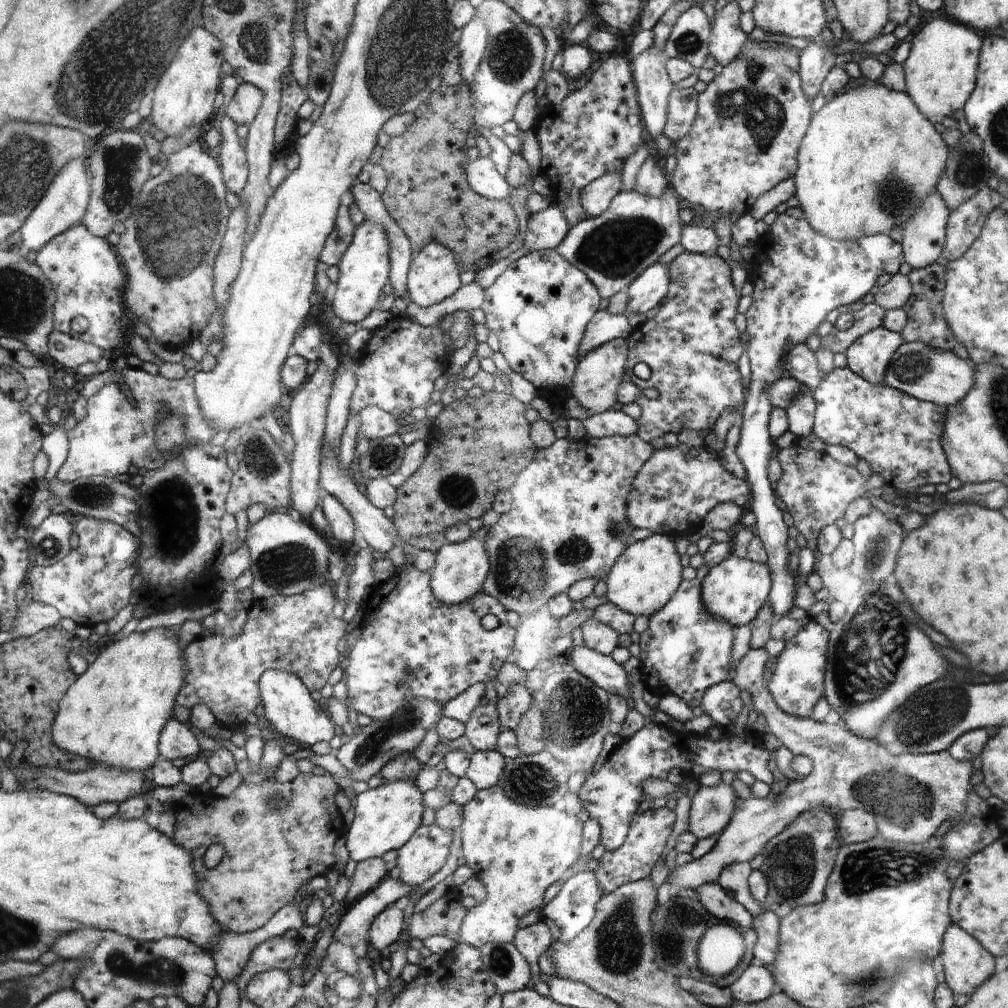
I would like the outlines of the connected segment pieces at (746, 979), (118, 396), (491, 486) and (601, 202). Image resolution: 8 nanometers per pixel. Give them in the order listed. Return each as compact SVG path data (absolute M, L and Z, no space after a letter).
M757 966L745 968L741 976L727 988L727 994L735 1002L745 1002L745 1004L763 1002L773 992L775 992L775 982L769 968L757 968Z
M127 368L123 370L123 380L117 384L105 384L93 398L87 398L83 400L85 406L87 406L87 416L77 422L71 432L69 432L69 444L71 444L71 454L69 454L69 460L65 462L65 466L59 470L59 480L61 482L73 482L77 478L99 478L99 476L109 476L109 478L115 478L115 476L121 476L125 472L129 472L131 466L137 466L137 468L145 468L147 472L155 472L155 470L163 470L165 464L169 462L171 454L163 454L157 446L157 424L161 424L165 418L181 418L183 420L183 442L179 446L179 454L183 454L181 450L187 450L187 448L201 448L205 444L209 444L209 440L219 432L217 428L209 426L209 422L205 420L203 412L201 412L201 406L199 406L199 398L197 398L197 392L195 392L195 378L189 374L187 378L183 380L169 380L165 378L161 372L157 376L153 374L147 374L143 370L133 370L133 368Z
M485 392L481 398L465 396L465 400L455 400L435 418L433 426L437 426L439 432L433 432L433 444L429 446L427 460L403 486L397 486L399 502L393 506L393 522L409 552L415 554L417 550L429 550L437 554L447 544L449 528L481 520L481 516L493 508L497 492L511 492L515 488L519 476L529 468L531 460L535 460L535 454L539 452L535 440L531 438L533 424L529 424L525 416L527 410L529 406L509 392Z
M621 170L603 174L597 180L593 180L591 184L587 184L581 192L581 202L583 202L587 216L597 218L599 214L603 214L607 210L611 198L621 192L621 186L623 186Z

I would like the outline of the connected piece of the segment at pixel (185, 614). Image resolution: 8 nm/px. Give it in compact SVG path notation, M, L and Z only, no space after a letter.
M203 604L197 608L175 608L171 612L163 612L163 614L155 614L155 616L149 614L139 620L133 634L149 632L153 628L181 628L185 622L201 622L211 612L217 612L217 608Z

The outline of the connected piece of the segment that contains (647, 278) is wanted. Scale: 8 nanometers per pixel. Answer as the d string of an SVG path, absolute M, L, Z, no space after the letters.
M655 262L647 270L643 270L629 286L629 302L627 302L627 314L631 312L641 312L645 314L647 310L655 308L669 292L671 286L671 276L669 276L669 264Z

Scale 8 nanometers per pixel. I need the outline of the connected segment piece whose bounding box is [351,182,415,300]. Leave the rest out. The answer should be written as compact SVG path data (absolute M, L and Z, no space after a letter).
M355 182L351 194L365 220L381 224L385 228L387 238L391 242L391 284L399 298L409 300L409 272L415 260L411 238L407 236L405 228L399 226L397 218L391 216L391 212L385 206L385 198L379 190L375 190L375 186L371 186L371 182Z

